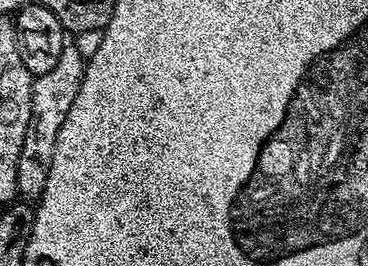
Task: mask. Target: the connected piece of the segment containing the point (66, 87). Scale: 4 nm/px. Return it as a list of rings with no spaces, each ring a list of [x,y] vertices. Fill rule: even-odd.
[[[65,44],[58,63],[46,75],[35,78],[32,83],[32,114],[26,131],[26,143],[22,143],[22,155],[18,155],[18,194],[25,202],[39,202],[42,191],[46,187],[46,178],[50,176],[50,163],[54,163],[54,143],[58,143],[58,131],[62,131],[62,123],[70,112],[70,103],[78,99],[78,87],[82,87],[86,59],[76,49],[75,44]]]

